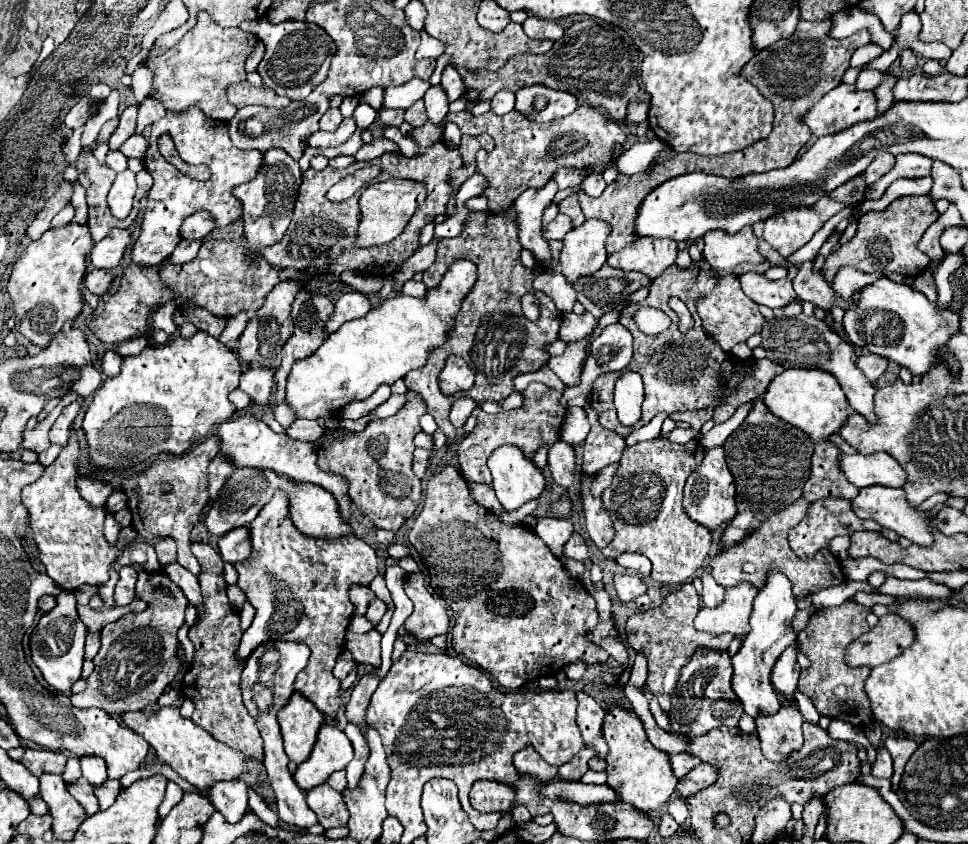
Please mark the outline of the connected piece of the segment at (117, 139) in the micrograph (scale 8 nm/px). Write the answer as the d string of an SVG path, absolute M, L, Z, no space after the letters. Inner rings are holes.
M136 105L124 109L124 113L120 115L120 125L118 125L118 129L116 129L116 131L112 133L112 137L108 139L112 151L116 151L128 137L132 137L134 127L136 127L136 115L138 115L138 107L136 107Z

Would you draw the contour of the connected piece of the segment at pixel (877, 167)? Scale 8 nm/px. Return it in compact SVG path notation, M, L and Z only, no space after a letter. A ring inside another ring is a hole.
M878 153L876 159L868 165L868 169L864 171L864 179L868 185L872 185L876 179L880 179L882 175L886 175L890 169L894 167L894 155L890 153Z

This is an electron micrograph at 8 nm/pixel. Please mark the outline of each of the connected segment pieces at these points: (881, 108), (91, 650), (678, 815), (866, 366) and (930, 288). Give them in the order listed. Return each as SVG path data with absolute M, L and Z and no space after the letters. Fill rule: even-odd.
M884 71L884 77L880 81L880 85L874 89L876 93L876 101L878 101L878 113L884 113L888 107L892 107L894 103L894 95L892 95L892 87L898 79L890 73L890 71Z
M88 633L86 637L86 659L94 659L100 649L100 633Z
M676 797L668 803L668 813L676 819L676 823L684 823L688 819L688 805L682 797Z
M864 353L856 359L856 367L866 375L866 379L870 383L878 381L878 377L886 371L886 365L888 365L888 361L884 357L876 357L872 353Z
M924 271L922 275L918 275L918 277L916 277L916 283L914 283L914 289L916 289L916 291L920 291L920 293L924 293L924 295L926 295L926 299L928 299L930 303L936 303L938 295L936 295L936 291L934 291L932 271Z

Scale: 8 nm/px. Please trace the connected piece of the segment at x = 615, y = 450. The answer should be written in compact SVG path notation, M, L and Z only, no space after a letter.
M586 405L584 411L586 411L586 417L588 417L592 429L584 443L582 469L588 475L596 475L602 467L620 461L620 455L622 455L622 449L626 447L626 443L624 443L624 437L604 429L598 423L598 413L592 407Z

